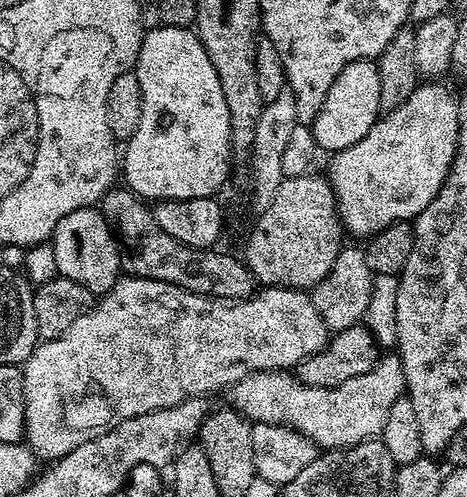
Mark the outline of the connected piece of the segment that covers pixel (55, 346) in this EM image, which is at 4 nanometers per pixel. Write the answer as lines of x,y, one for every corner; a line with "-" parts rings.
122,276
94,304
89,312
79,315
59,339
41,341
33,350
33,354
25,360
23,366
23,380
25,383
25,436
30,449
42,462
52,463
60,461
75,447
79,447
88,441
94,441
99,435
111,431
119,423
127,419
135,419
135,415
147,415
151,411
159,411
167,407
175,407
183,403
189,397
205,397
209,393
217,393
228,390
230,385
239,383
252,373
262,373
263,371
292,370
299,362
308,357
314,357
331,336
331,330
325,326
319,311
315,311
313,298
308,292
300,289
278,289
276,287
265,287
254,292
253,296
244,299
222,299
220,297
204,297
198,293
187,291
183,287
175,287
171,283
163,283
155,279
143,279
142,277

